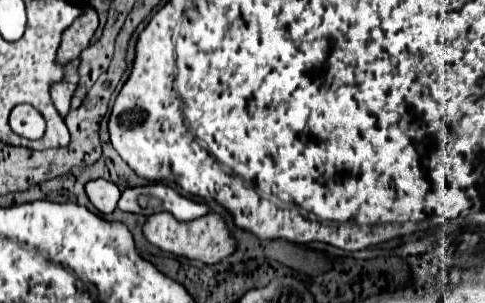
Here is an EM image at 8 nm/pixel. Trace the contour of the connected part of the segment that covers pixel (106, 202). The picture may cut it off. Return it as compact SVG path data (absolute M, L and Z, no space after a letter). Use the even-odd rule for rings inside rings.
M92 180L86 184L86 194L90 202L102 212L102 214L112 214L116 210L116 204L120 200L120 190L108 180Z

